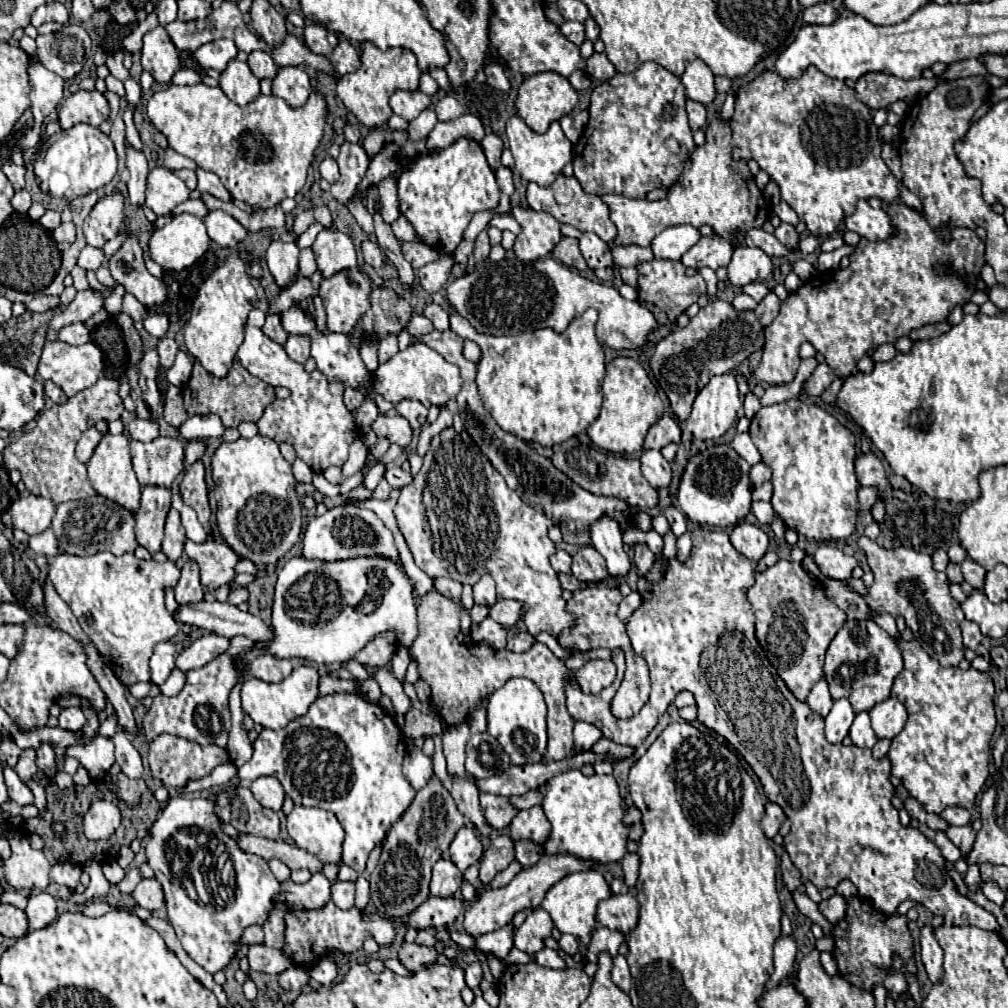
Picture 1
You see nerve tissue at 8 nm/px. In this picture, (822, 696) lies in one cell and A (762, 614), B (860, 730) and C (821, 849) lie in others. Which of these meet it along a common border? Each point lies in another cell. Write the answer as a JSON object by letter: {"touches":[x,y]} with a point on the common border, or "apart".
{"A":{"touches":[811,687]},"B":"apart","C":{"touches":[814,710]}}

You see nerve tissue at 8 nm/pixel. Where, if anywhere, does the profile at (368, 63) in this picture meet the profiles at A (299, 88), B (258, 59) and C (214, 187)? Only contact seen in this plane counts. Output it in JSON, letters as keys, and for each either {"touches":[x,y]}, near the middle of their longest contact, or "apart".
{"A":"apart","B":"apart","C":"apart"}

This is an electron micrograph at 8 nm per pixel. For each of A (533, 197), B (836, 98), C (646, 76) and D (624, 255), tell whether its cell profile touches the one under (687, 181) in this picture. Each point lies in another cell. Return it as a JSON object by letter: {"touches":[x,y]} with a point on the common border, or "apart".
{"A":{"touches":[609,216]},"B":{"touches":[730,144]},"C":{"touches":[622,195]},"D":{"touches":[631,243]}}

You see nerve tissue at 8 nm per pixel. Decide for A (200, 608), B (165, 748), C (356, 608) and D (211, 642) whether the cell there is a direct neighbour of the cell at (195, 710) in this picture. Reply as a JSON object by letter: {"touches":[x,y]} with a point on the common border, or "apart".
{"A":{"touches":[242,635]},"B":{"touches":[187,739]},"C":{"touches":[243,655]},"D":{"touches":[210,660]}}

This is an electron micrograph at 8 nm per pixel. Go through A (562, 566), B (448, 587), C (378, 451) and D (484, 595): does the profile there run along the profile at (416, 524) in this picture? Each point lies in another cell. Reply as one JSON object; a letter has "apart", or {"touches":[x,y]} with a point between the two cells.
{"A":{"touches":[550,562]},"B":{"touches":[450,577]},"C":"apart","D":{"touches":[483,575]}}

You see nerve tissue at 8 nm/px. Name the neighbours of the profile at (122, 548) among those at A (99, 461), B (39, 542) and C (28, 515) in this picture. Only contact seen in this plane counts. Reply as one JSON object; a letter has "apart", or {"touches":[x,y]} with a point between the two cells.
{"A":{"touches":[116,502]},"B":{"touches":[57,538]},"C":{"touches":[54,515]}}

